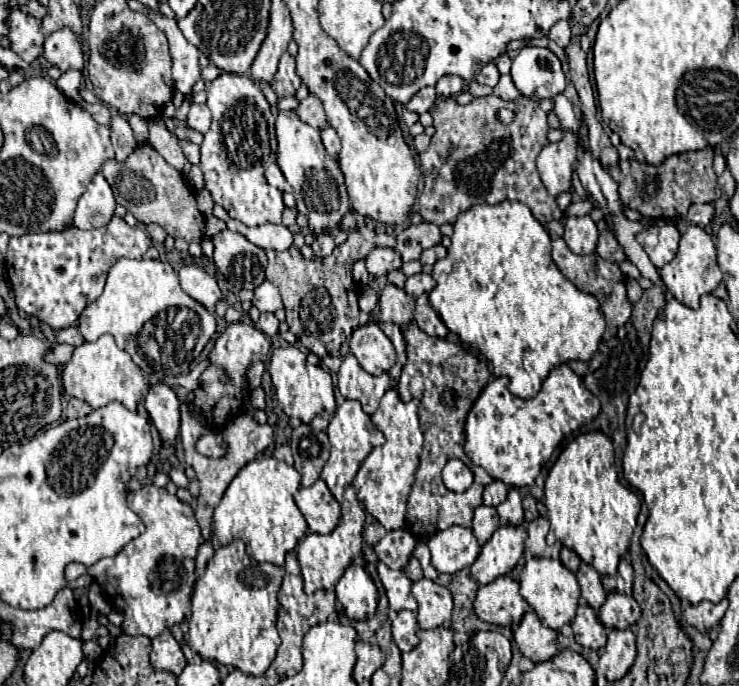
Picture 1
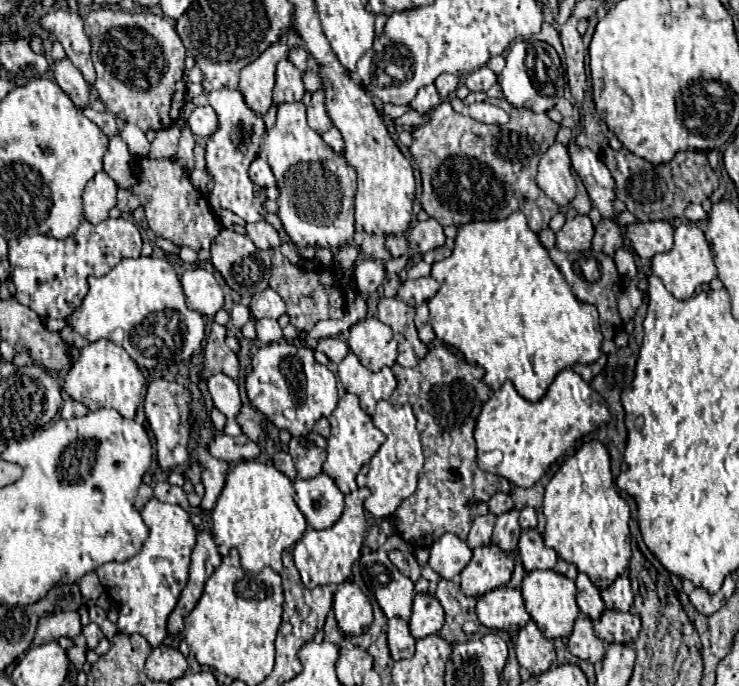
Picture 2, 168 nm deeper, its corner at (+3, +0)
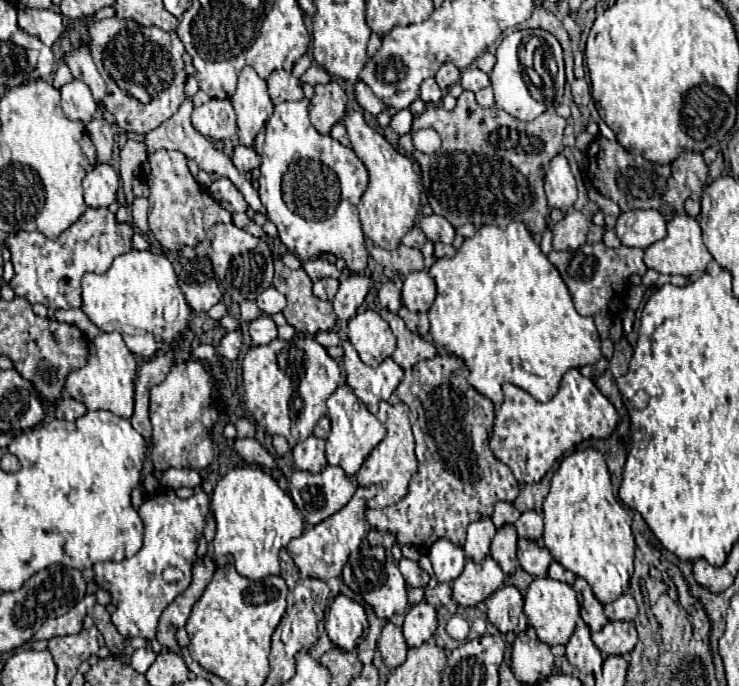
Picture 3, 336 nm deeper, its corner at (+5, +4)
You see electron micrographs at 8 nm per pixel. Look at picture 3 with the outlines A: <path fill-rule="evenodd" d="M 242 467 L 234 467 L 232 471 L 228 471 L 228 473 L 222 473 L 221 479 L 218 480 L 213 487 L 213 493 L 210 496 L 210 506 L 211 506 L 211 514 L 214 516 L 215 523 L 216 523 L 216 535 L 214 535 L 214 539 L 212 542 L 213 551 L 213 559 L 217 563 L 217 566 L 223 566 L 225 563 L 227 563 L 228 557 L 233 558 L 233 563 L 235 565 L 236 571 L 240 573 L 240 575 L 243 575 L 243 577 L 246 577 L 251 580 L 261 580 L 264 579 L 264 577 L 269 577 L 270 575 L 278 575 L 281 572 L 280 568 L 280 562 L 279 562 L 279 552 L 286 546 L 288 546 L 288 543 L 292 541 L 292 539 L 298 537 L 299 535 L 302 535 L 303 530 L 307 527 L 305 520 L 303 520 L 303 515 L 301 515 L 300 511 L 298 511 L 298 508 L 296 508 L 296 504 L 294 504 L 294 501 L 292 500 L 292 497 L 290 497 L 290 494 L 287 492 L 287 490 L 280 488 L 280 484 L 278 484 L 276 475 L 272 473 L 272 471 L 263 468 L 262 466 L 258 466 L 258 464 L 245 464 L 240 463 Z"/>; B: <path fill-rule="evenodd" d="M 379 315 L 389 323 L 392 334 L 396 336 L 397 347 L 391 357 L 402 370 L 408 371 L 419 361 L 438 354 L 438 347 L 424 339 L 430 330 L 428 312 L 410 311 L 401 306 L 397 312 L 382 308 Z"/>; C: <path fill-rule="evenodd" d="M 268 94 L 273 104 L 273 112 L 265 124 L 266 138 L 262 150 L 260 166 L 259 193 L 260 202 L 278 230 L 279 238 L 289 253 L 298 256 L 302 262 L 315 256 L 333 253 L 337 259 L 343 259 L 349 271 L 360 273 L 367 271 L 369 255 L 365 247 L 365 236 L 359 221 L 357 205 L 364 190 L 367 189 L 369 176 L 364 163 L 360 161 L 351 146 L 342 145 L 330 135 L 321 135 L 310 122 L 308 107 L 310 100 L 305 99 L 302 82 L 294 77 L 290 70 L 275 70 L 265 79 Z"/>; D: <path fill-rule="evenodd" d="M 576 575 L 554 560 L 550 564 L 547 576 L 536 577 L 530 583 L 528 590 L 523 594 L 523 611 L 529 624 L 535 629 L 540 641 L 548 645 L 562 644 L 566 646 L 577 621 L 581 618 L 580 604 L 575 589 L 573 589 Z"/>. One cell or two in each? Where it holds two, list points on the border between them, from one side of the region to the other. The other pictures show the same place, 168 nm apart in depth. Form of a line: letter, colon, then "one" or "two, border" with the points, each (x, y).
A: one
B: two, border (397, 311), (397, 314), (404, 323), (423, 338)
C: two, border (303, 98), (280, 102), (273, 106)
D: two, border (547, 576), (563, 580), (572, 586)

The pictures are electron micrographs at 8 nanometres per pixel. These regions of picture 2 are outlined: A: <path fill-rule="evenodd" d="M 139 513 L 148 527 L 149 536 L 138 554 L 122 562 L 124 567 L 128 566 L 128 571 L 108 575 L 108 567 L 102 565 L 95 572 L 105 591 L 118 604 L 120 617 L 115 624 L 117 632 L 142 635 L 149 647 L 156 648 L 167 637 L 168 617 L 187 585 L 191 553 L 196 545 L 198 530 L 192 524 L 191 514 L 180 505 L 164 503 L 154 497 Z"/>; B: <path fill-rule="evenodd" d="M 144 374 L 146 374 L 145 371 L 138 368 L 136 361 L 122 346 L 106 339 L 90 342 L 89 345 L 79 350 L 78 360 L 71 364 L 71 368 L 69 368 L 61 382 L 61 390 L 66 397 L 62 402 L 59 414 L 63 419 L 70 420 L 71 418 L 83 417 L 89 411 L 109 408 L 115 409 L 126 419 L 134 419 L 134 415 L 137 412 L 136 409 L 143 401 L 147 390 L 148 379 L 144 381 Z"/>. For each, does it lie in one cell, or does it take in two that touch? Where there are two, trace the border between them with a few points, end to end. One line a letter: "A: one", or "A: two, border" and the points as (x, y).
A: one
B: two, border (66, 397), (69, 396), (78, 400), (90, 409)

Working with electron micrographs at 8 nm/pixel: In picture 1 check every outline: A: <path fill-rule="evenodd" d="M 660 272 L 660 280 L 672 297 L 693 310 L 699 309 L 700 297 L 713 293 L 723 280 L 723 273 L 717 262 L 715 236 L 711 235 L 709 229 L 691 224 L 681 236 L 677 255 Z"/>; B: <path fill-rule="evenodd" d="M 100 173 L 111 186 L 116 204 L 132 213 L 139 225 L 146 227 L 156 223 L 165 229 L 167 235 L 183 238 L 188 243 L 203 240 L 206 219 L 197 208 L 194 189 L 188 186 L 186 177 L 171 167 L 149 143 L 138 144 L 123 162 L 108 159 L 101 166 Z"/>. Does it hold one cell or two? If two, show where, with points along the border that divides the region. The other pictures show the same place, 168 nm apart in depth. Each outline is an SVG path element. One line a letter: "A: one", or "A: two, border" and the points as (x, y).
A: one
B: one

